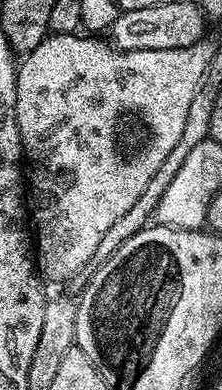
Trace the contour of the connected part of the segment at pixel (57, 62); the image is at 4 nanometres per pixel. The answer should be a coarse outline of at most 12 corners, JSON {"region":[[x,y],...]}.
{"region":[[53,34],[16,67],[34,261],[91,263],[204,56]]}

